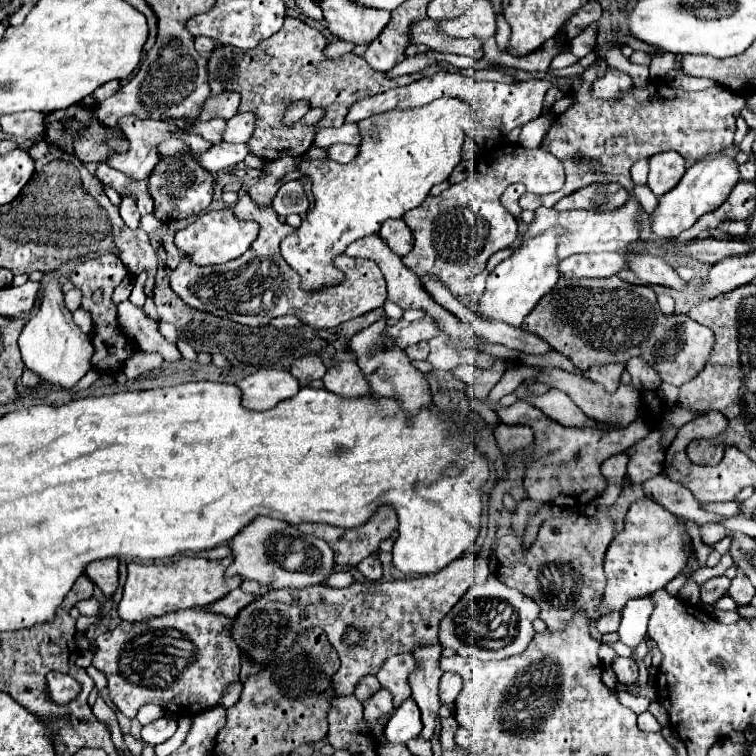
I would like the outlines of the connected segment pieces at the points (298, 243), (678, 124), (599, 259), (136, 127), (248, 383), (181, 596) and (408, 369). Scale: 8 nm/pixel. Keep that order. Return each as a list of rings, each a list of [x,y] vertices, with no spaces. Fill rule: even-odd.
[[[437,98],[415,110],[389,110],[387,114],[377,114],[357,124],[361,144],[359,154],[351,160],[351,164],[337,164],[327,158],[309,158],[307,154],[299,158],[297,172],[313,182],[315,208],[303,218],[299,230],[281,242],[281,256],[301,276],[303,290],[317,290],[323,286],[339,284],[343,274],[333,268],[333,256],[343,254],[343,250],[357,238],[377,234],[385,220],[401,218],[407,210],[419,206],[433,186],[445,182],[451,176],[453,168],[461,162],[463,146],[467,140],[463,122],[470,112],[471,108],[461,98]]]
[[[577,78],[571,82],[569,96],[575,100],[561,116],[555,118],[551,130],[545,134],[541,148],[557,156],[565,166],[565,186],[555,194],[523,194],[519,204],[523,210],[537,210],[539,206],[553,208],[563,196],[589,184],[617,182],[627,192],[633,190],[629,168],[641,158],[657,152],[679,152],[685,160],[703,160],[709,154],[723,152],[733,146],[735,114],[745,108],[743,98],[735,98],[721,86],[711,86],[701,92],[683,90],[667,80],[649,82],[647,86],[633,86],[621,98],[595,98],[593,84]]]
[[[621,252],[575,254],[559,264],[559,272],[565,278],[611,278],[627,268],[627,258]]]
[[[123,118],[121,130],[127,134],[129,148],[123,154],[111,156],[107,160],[109,166],[129,174],[131,178],[147,178],[155,164],[159,162],[157,146],[165,140],[177,138],[183,128],[159,120],[139,120],[139,118]]]
[[[257,370],[235,382],[243,392],[243,406],[249,410],[267,410],[299,392],[299,380],[285,370]]]
[[[185,556],[179,562],[169,564],[129,564],[129,576],[123,590],[123,600],[119,602],[121,620],[139,622],[151,616],[163,616],[167,612],[175,612],[181,608],[203,608],[211,602],[223,598],[231,590],[239,588],[243,578],[233,576],[225,578],[225,570],[231,564],[231,558],[223,560],[207,560]]]
[[[381,318],[381,322],[375,322],[369,328],[353,334],[349,338],[349,348],[355,352],[357,364],[365,372],[365,376],[371,384],[371,394],[373,396],[397,398],[397,400],[401,400],[401,404],[407,412],[417,414],[423,406],[431,406],[429,384],[427,384],[425,376],[411,364],[411,360],[407,358],[407,354],[403,350],[395,350],[395,346],[391,346],[391,350],[379,352],[379,342],[383,342],[383,332],[385,330],[387,330],[387,320]]]

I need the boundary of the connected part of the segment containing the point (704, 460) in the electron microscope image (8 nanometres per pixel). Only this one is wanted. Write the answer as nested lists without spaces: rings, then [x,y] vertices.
[[[693,440],[687,446],[687,456],[691,462],[695,464],[703,464],[703,466],[713,466],[719,462],[719,456],[723,454],[721,446],[713,446],[715,442],[711,440]]]

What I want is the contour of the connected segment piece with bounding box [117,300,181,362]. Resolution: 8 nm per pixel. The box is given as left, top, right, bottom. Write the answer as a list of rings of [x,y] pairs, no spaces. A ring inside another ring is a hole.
[[[125,300],[117,306],[117,314],[119,314],[119,324],[123,324],[123,328],[125,326],[129,328],[129,334],[133,334],[133,338],[139,342],[139,346],[145,352],[157,352],[167,362],[175,362],[181,358],[181,352],[177,350],[177,346],[169,344],[161,336],[159,322],[153,318],[147,318],[141,306],[135,306],[133,302]]]

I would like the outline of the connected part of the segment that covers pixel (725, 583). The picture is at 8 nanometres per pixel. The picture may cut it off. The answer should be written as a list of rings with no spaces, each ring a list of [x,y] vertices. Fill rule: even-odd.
[[[719,576],[719,578],[711,578],[709,582],[705,582],[701,586],[701,600],[703,604],[715,604],[719,598],[723,598],[727,594],[729,588],[729,578]]]

